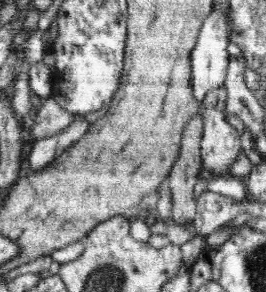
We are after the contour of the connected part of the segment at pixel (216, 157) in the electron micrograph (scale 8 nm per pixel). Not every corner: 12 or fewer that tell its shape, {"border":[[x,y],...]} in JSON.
{"border":[[217,91],[199,104],[204,112],[201,169],[229,174],[240,155],[240,134],[216,108]]}

